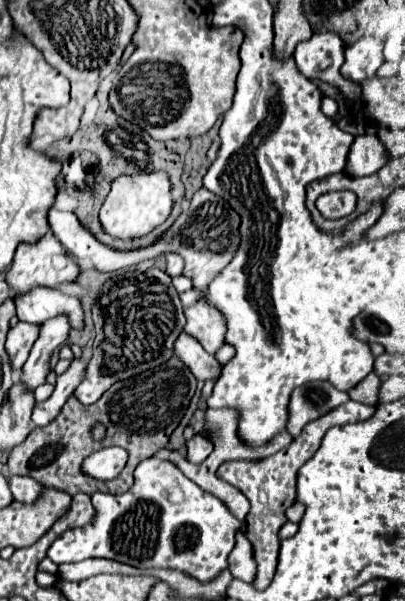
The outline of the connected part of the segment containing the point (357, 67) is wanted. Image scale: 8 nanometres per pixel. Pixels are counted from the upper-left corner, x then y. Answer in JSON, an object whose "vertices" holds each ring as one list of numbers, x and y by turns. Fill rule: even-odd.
{"vertices":[[362,36,356,44,346,48,346,60,342,64,342,76,350,82,360,84,376,76,376,70,382,66,382,42,376,38]]}

